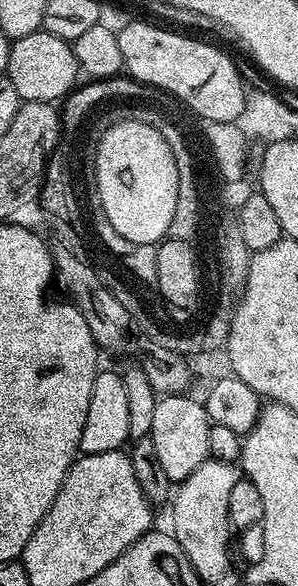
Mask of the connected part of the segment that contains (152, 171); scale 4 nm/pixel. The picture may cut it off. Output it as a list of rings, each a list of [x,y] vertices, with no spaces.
[[[124,121],[112,126],[99,141],[92,167],[95,168],[93,183],[99,190],[108,220],[117,233],[124,235],[134,245],[157,245],[167,235],[175,213],[178,178],[176,158],[172,158],[172,150],[168,142],[164,142],[160,130],[136,121]]]

